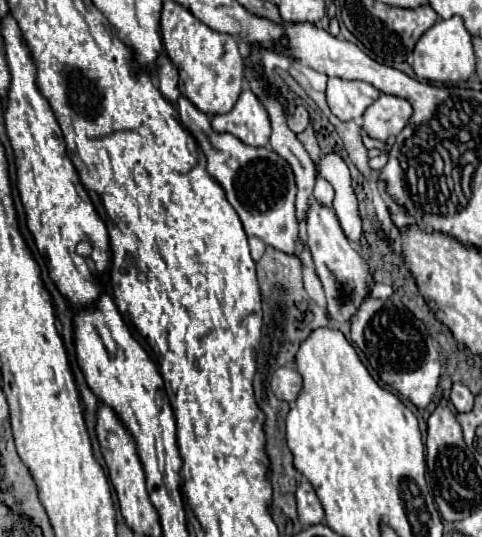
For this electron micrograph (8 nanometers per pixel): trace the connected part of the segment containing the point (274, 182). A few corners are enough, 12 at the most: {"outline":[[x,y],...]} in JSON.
{"outline":[[178,99],[246,235],[300,257],[288,163]]}

